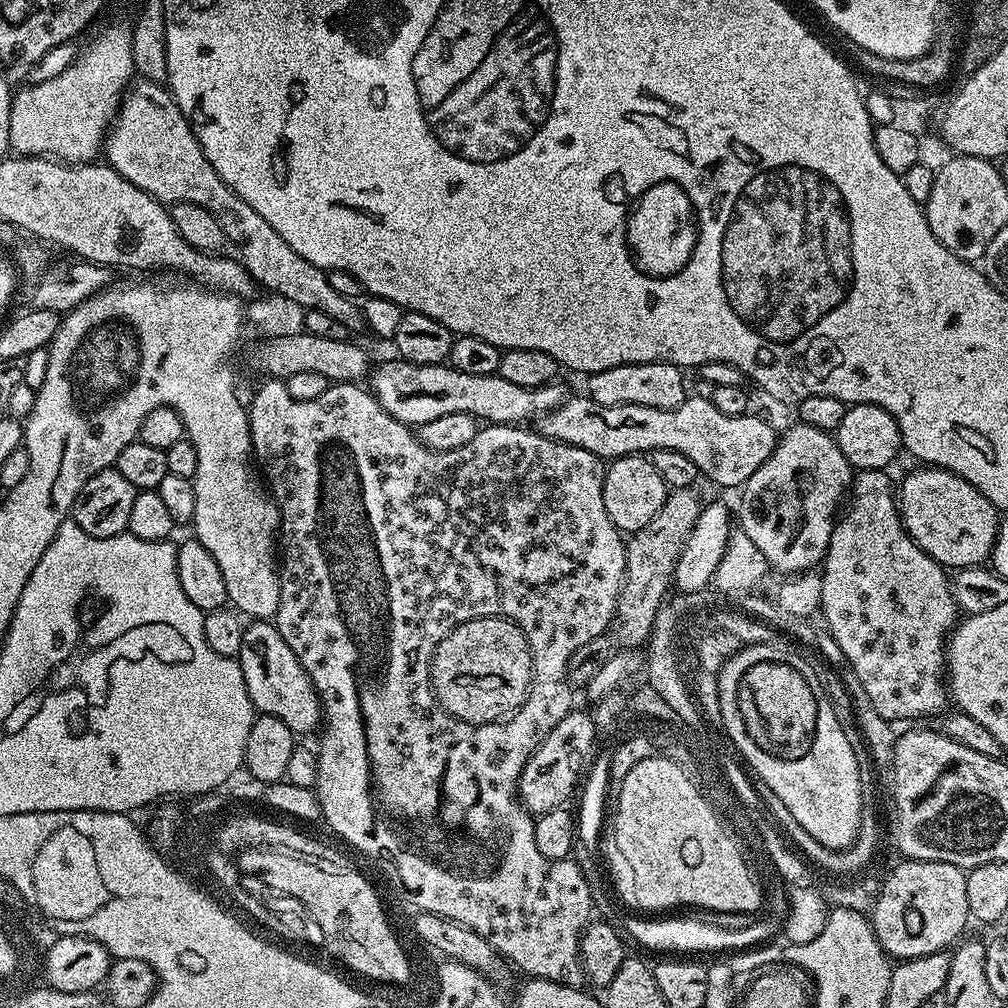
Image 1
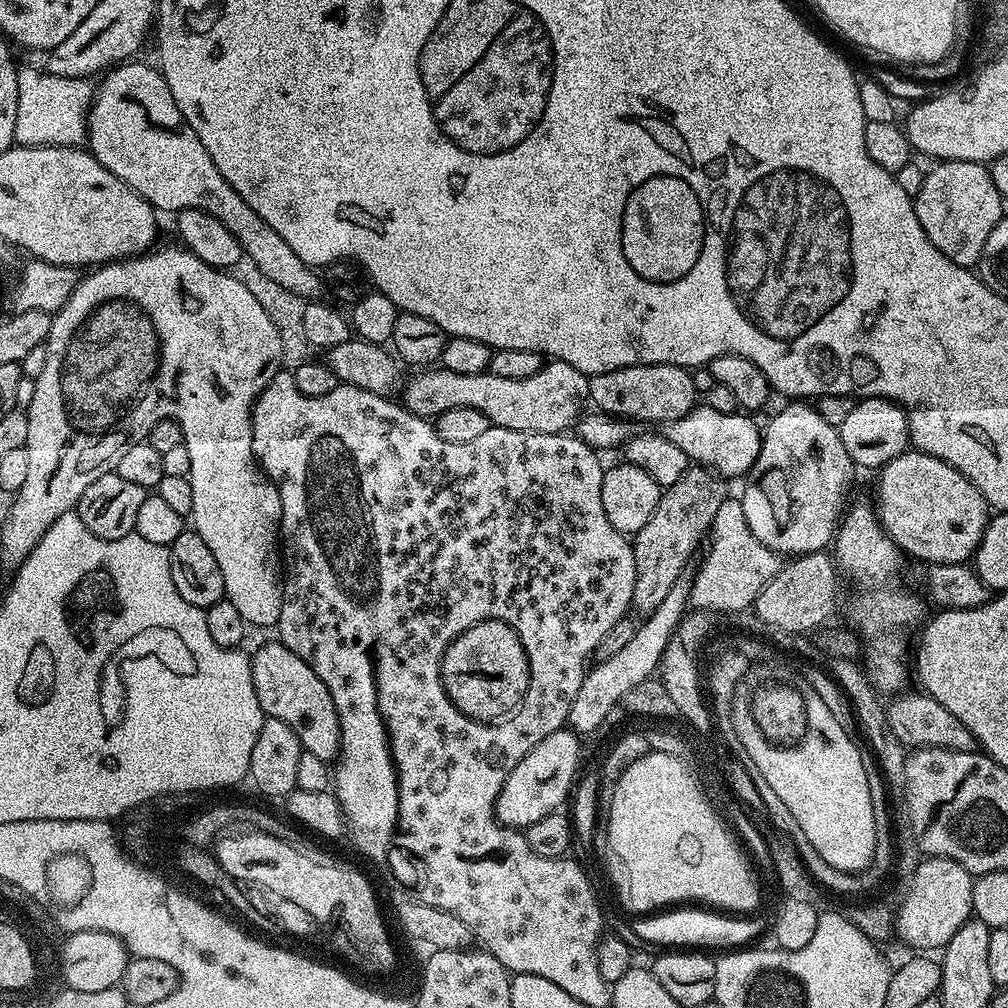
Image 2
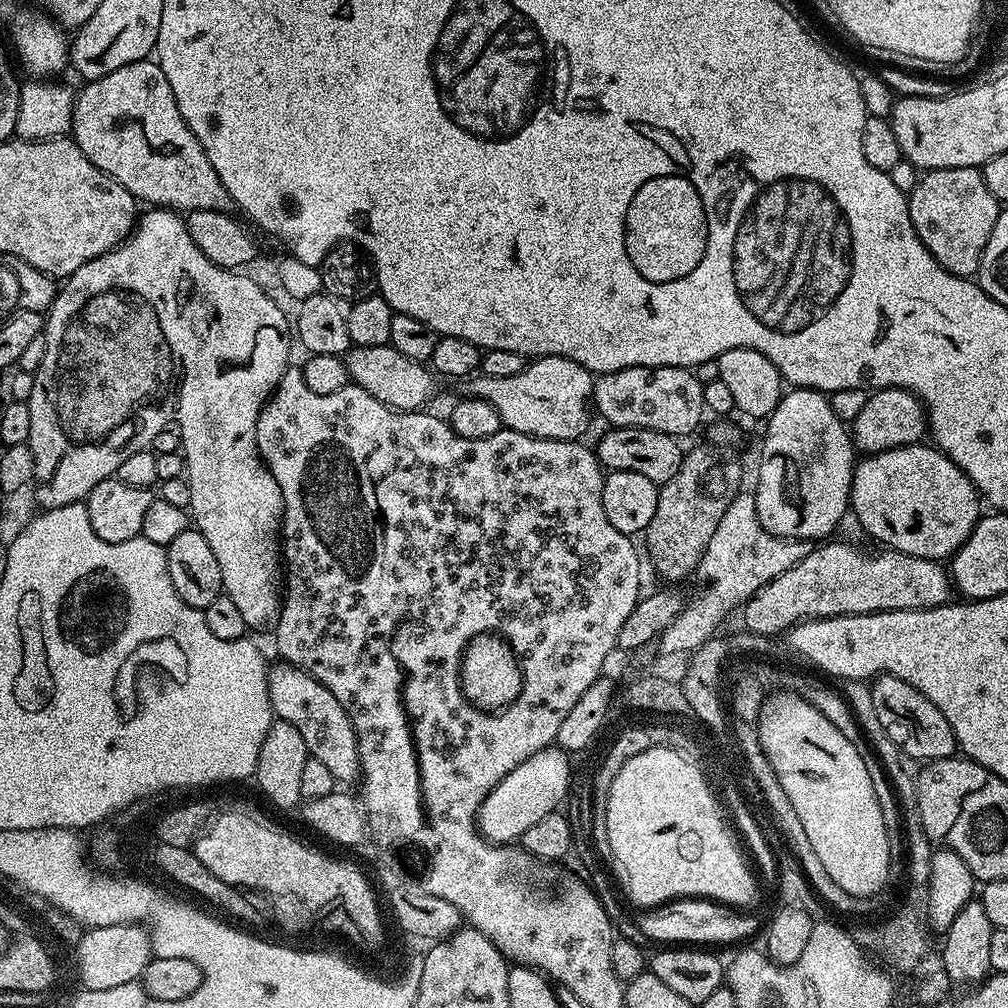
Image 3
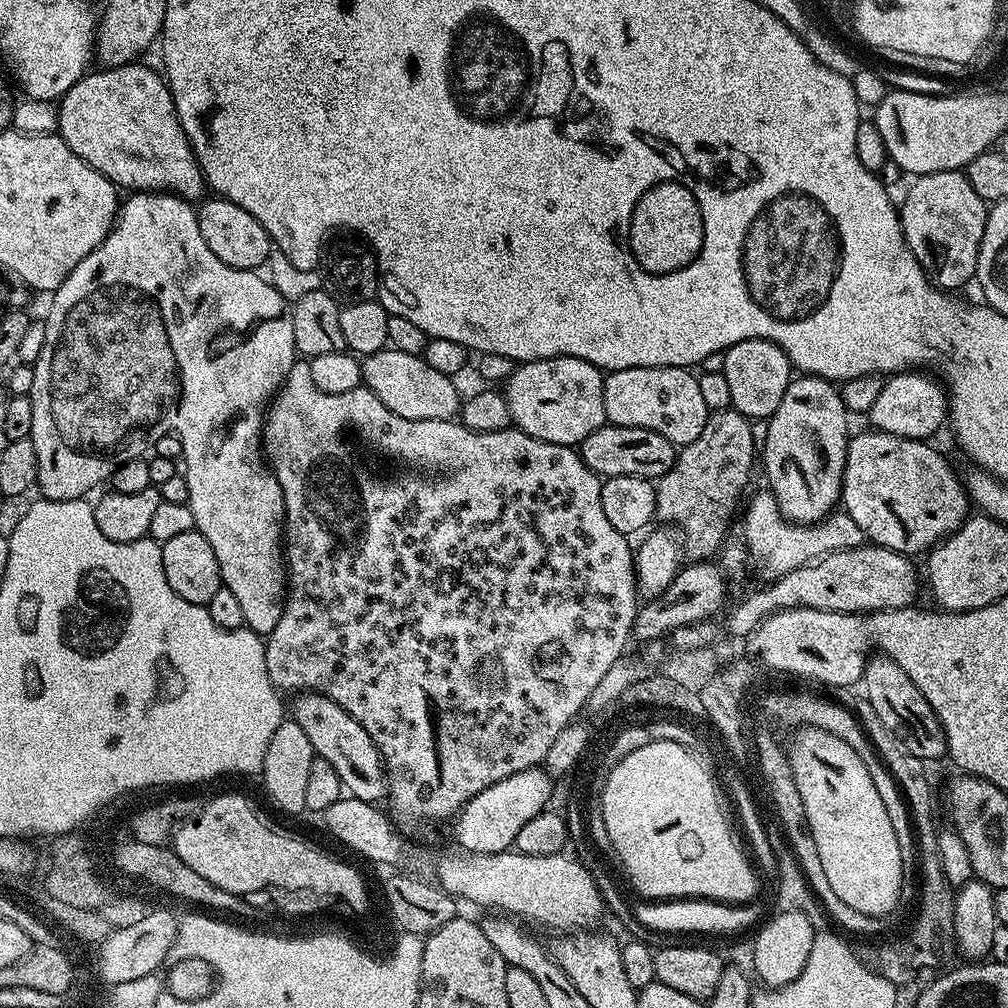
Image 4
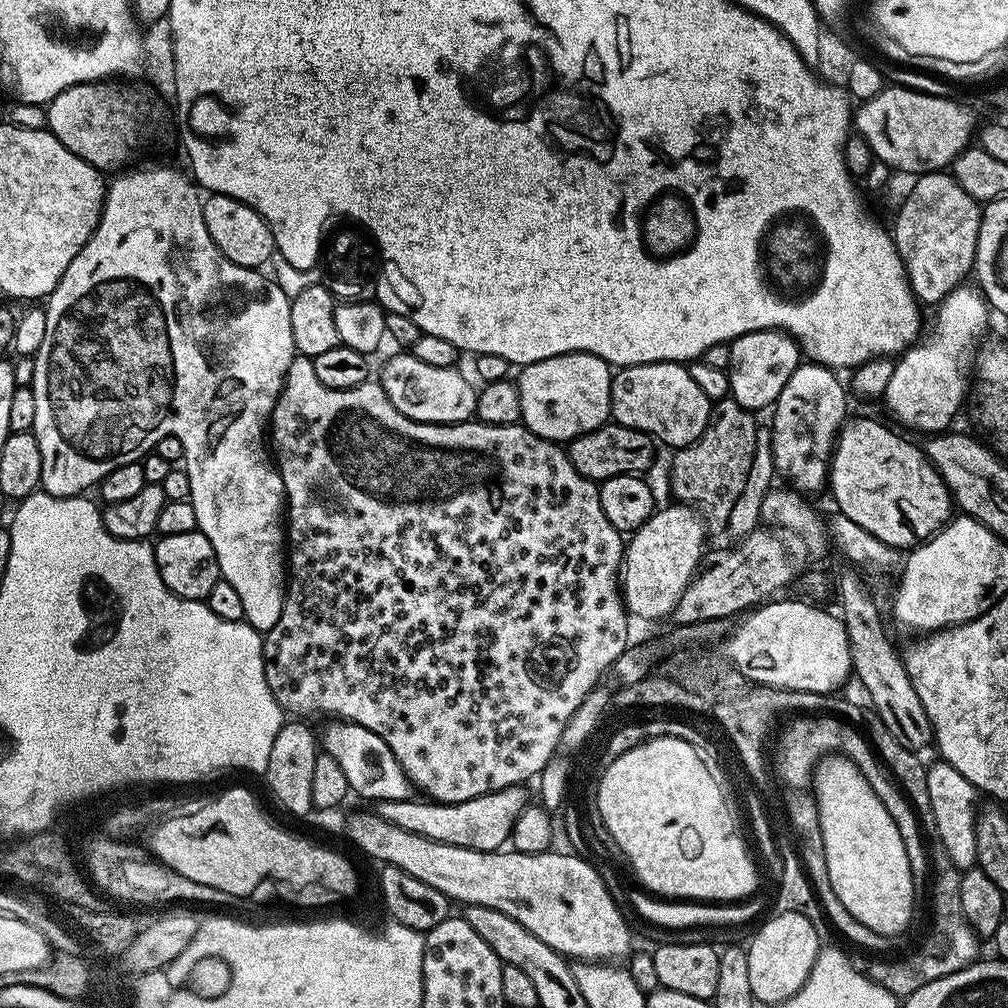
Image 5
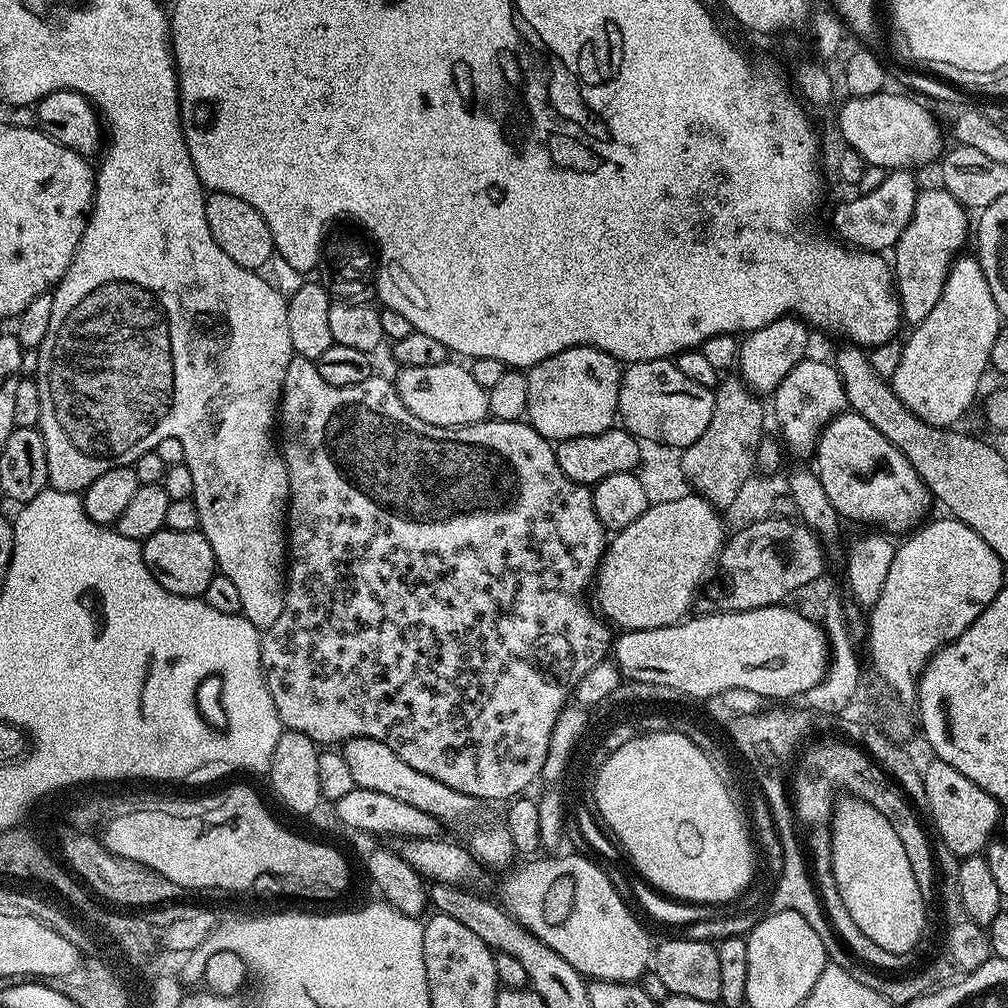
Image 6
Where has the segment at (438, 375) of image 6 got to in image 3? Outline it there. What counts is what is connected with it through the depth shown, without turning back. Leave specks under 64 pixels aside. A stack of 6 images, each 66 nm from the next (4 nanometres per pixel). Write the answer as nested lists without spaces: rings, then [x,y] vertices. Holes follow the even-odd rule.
[[[389,343],[382,346],[353,347],[347,353],[346,363],[351,383],[355,387],[366,390],[370,398],[378,398],[378,402],[382,402],[387,408],[395,408],[397,412],[423,409],[427,405],[424,403],[432,396],[433,373],[421,361],[406,358],[406,354],[398,354],[398,350],[394,350]]]

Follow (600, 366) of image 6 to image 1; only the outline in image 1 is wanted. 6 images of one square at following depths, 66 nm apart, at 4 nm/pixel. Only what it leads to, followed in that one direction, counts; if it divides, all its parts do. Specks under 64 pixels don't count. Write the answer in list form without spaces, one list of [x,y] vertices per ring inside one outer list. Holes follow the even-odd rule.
[[[399,358],[391,359],[371,369],[370,391],[386,414],[409,426],[419,426],[446,414],[470,414],[488,424],[520,426],[554,410],[566,398],[560,382],[527,388],[514,386],[514,382],[506,382],[498,374],[462,374],[462,370],[454,370],[447,363],[411,364]]]

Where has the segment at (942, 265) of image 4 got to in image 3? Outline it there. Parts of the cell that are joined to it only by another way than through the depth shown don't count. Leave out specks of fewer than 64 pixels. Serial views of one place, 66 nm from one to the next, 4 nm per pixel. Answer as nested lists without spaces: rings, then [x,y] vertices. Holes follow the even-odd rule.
[[[934,168],[925,171],[907,197],[910,222],[914,222],[914,230],[926,250],[930,250],[932,257],[950,274],[975,277],[980,270],[986,242],[990,242],[990,230],[994,230],[994,222],[998,222],[998,214],[1002,210],[1001,201],[986,190],[983,171],[980,168]]]

